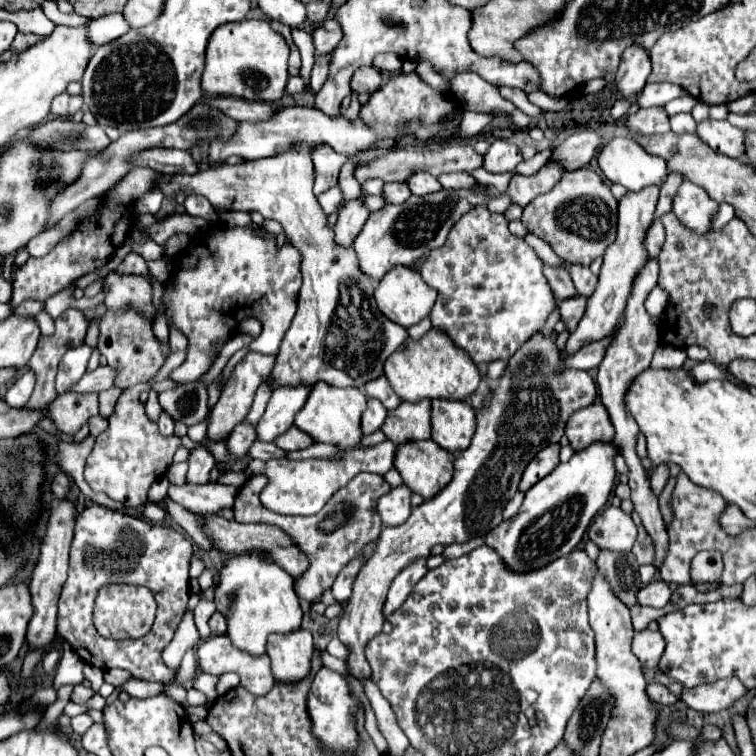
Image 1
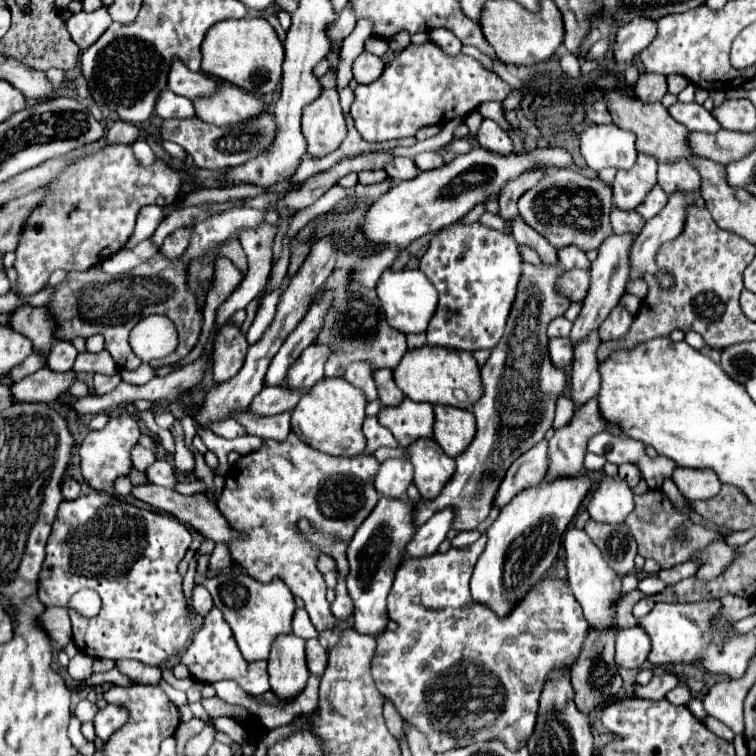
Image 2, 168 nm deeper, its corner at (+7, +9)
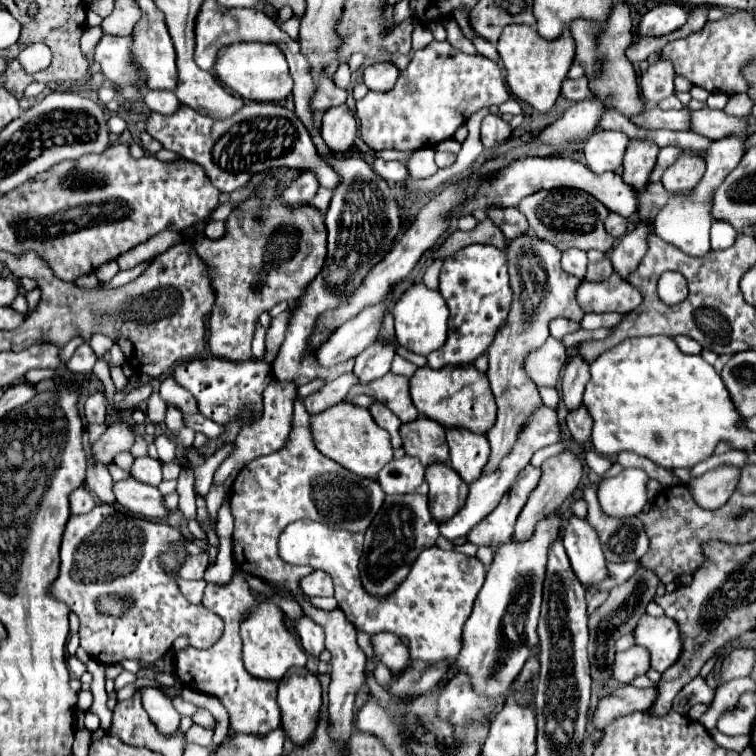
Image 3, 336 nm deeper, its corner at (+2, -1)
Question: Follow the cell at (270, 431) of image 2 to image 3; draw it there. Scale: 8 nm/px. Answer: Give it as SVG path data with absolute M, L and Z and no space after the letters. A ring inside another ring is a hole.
M216 357L192 359L180 363L176 365L172 377L180 387L184 387L196 399L198 411L220 425L228 423L228 419L236 419L236 411L240 411L244 403L262 403L262 391L274 379L270 363L262 363L254 359L236 363L236 361L226 361Z

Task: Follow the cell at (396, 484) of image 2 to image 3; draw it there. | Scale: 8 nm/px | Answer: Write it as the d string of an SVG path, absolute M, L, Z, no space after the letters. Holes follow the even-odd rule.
M404 455L400 459L392 459L382 467L378 475L378 483L382 485L386 495L414 493L416 487L424 481L424 465L420 459Z

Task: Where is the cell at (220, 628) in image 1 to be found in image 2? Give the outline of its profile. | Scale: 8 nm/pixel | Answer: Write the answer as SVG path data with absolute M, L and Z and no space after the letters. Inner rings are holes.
M195 585L195 589L193 589L193 607L201 617L207 617L209 611L213 609L211 595L207 593L207 589L203 585Z

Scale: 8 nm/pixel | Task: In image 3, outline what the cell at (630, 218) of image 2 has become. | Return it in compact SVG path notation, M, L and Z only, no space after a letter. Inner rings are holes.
M610 213L604 221L604 227L606 231L612 235L612 237L622 237L626 233L626 219L622 215L616 215L616 213Z

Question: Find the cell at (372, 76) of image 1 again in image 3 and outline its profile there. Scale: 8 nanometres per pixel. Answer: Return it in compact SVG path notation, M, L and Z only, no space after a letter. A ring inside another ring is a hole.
M382 61L382 63L374 63L370 67L366 67L364 71L364 83L368 85L368 89L372 91L390 91L398 79L398 69L396 65Z

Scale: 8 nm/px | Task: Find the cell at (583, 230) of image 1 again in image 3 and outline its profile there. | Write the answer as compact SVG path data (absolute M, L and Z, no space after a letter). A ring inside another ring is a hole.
M576 189L538 191L536 195L530 195L528 199L524 199L518 209L526 215L530 229L540 239L556 245L560 251L576 247L582 251L598 249L606 253L614 243L614 239L604 231L604 219L608 217L610 211L600 201L592 199L592 195L584 191L576 191Z

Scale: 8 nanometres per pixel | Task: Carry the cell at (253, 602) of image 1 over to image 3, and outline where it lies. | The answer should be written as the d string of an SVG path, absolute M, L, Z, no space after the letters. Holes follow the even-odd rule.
M260 601L248 619L240 625L240 637L244 641L244 667L250 675L258 679L280 681L284 673L292 667L306 667L308 653L300 647L298 639L284 625L284 613L278 605L270 601Z

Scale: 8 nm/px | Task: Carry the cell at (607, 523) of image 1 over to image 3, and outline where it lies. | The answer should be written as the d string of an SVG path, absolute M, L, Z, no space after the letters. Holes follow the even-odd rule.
M630 467L622 469L622 473L618 473L612 479L600 481L598 499L602 509L612 517L638 515L648 501L646 497L648 479L650 477L642 469Z

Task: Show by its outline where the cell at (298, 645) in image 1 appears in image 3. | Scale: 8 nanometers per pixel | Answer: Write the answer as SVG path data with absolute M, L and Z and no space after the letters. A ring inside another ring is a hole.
M288 673L278 685L278 705L282 711L282 729L296 745L306 745L318 725L322 705L320 681L314 673Z

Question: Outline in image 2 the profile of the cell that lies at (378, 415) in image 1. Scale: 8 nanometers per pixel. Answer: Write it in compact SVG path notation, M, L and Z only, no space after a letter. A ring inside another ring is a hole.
M361 361L355 363L355 365L351 365L351 369L347 369L347 373L345 373L345 379L347 379L351 385L359 387L359 389L365 393L367 403L379 399L377 387L375 387L373 377L371 377L371 365L363 365Z

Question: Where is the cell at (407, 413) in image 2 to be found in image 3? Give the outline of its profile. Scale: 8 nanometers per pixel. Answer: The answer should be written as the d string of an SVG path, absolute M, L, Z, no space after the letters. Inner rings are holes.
M420 417L416 421L404 423L400 427L404 451L412 457L418 457L424 467L432 463L446 463L448 461L448 445L444 427L440 423Z

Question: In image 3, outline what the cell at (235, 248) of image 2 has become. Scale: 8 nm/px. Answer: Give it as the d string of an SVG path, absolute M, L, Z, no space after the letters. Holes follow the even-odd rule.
M258 323L258 325L256 325L254 343L252 343L252 351L254 351L254 359L256 359L256 361L262 361L262 357L264 357L264 337L266 337L266 331L264 331L264 327Z

